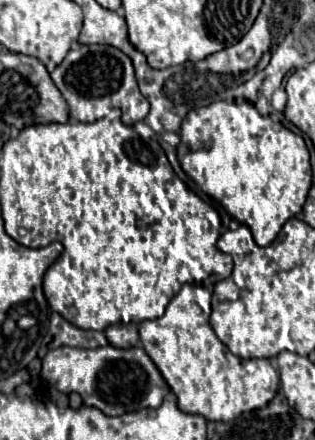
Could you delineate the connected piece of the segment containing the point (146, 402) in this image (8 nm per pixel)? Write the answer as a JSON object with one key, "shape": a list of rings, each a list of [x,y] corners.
{"shape":[[[111,345],[97,349],[57,347],[45,355],[41,377],[47,385],[57,387],[63,393],[79,393],[85,405],[99,407],[111,417],[127,411],[159,407],[163,397],[169,393],[169,385],[163,375],[139,345],[131,349],[117,349]]]}

